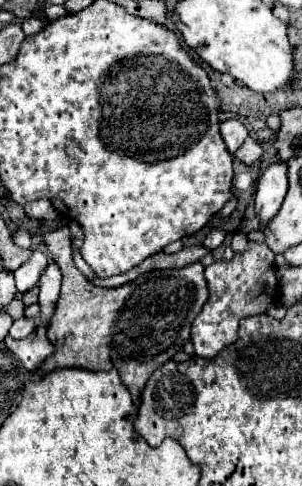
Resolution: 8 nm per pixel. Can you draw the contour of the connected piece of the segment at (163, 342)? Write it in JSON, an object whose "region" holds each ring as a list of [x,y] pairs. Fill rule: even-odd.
{"region":[[[58,227],[44,235],[44,245],[62,271],[62,291],[56,313],[48,325],[48,339],[54,345],[54,353],[44,359],[40,373],[46,375],[64,367],[88,371],[116,369],[122,383],[128,387],[134,405],[138,405],[142,389],[154,369],[172,359],[182,349],[184,339],[190,337],[192,321],[208,299],[204,267],[192,263],[184,269],[150,271],[140,275],[134,283],[102,289],[94,287],[76,269],[70,243],[66,241],[68,237],[68,227]]]}

